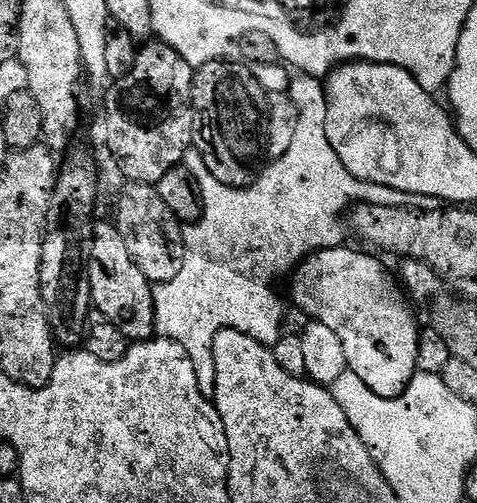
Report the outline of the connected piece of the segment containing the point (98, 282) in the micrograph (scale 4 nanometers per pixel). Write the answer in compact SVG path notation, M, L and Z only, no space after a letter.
M97 222L94 238L88 250L88 276L90 277L90 297L92 306L98 314L104 314L107 321L122 329L122 335L130 343L144 342L156 335L156 318L154 317L154 285L138 269L122 233L118 233L115 222Z

